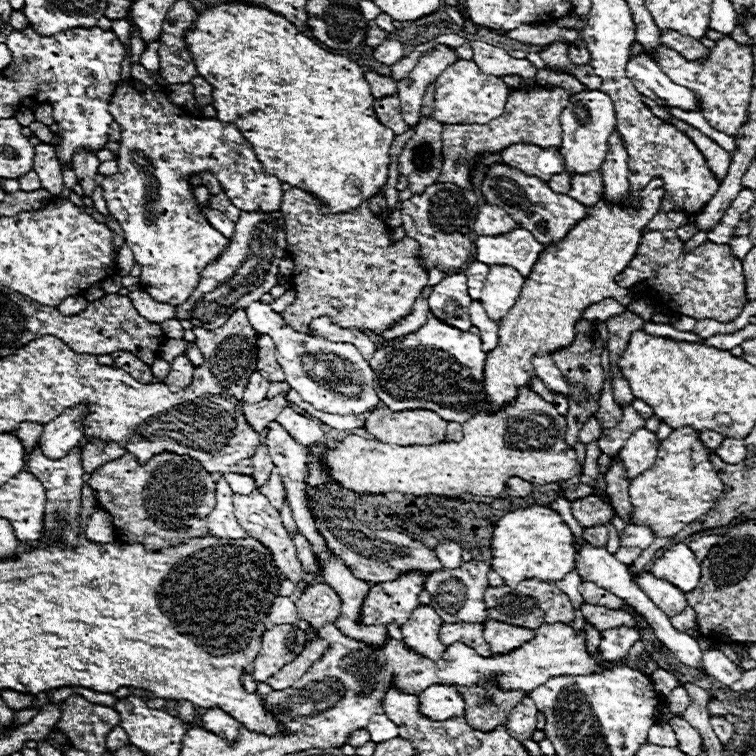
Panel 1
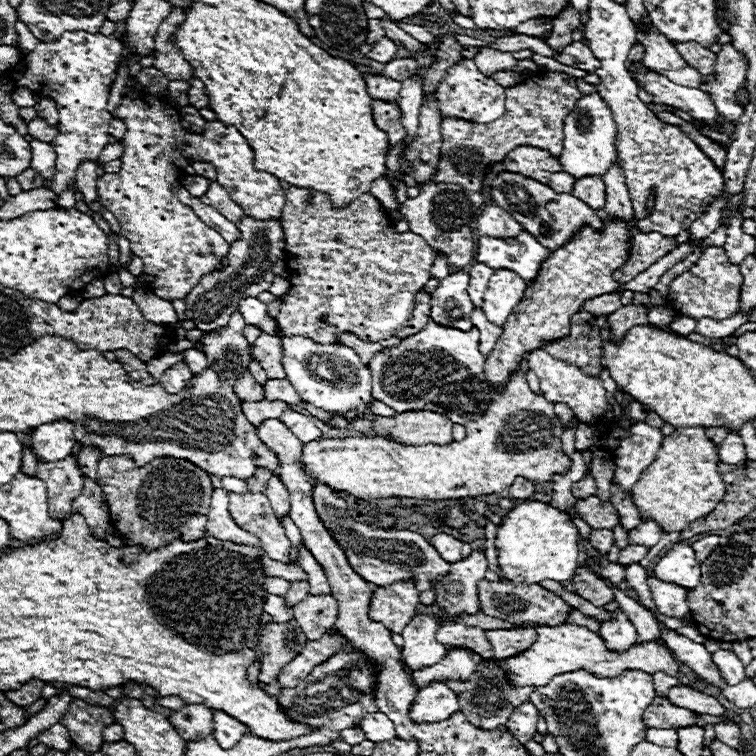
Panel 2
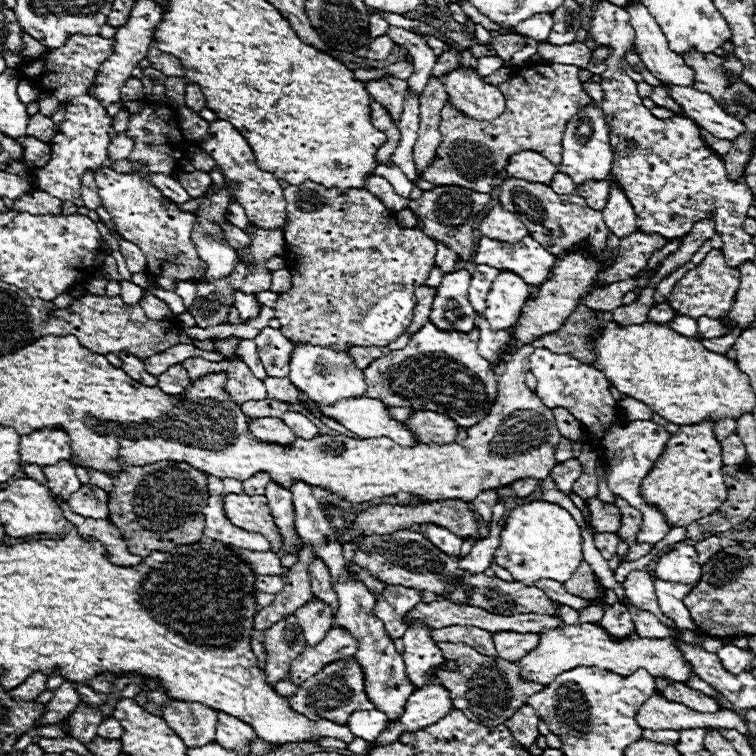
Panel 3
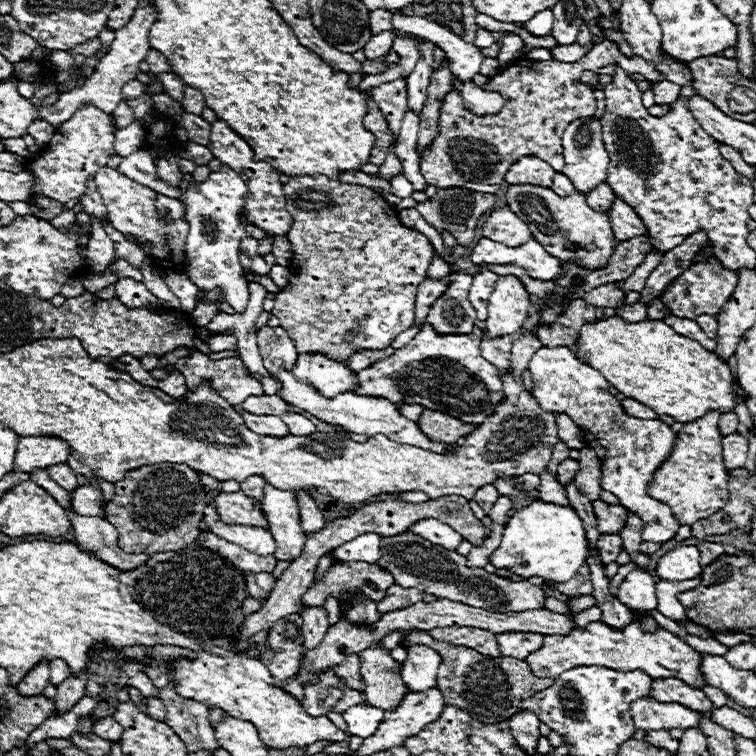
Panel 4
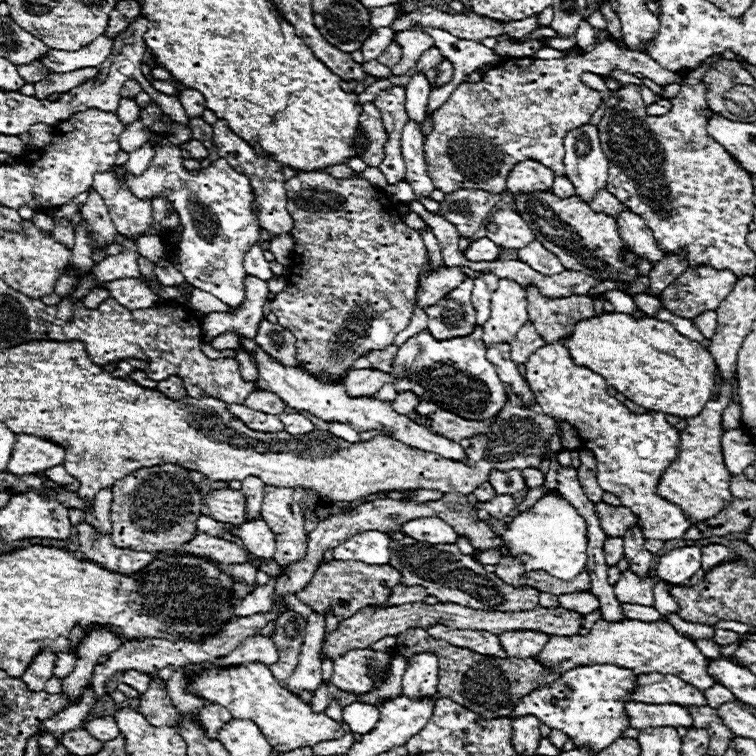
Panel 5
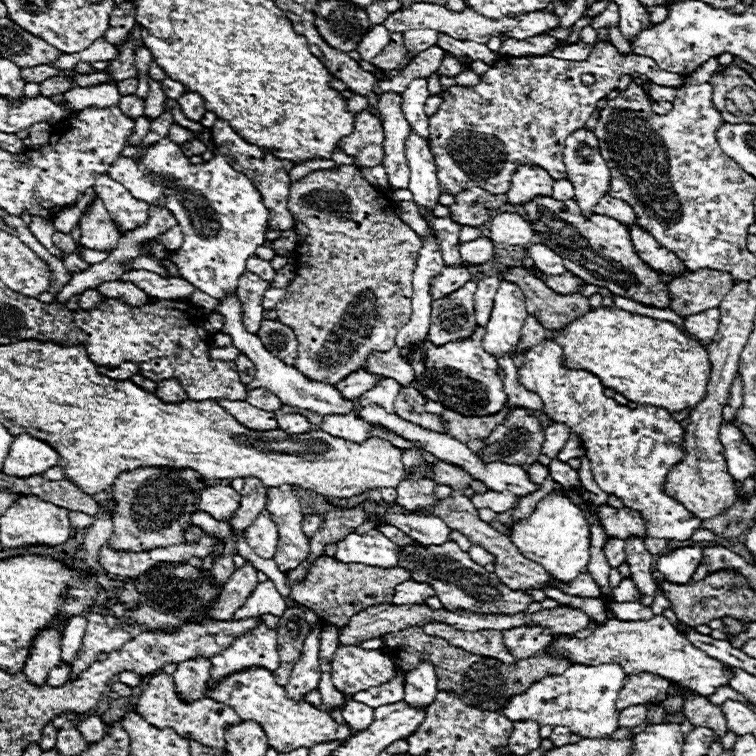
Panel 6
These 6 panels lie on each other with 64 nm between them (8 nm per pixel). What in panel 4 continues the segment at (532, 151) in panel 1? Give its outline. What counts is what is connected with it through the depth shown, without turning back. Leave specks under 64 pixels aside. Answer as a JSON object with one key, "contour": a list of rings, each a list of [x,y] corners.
{"contour":[[[524,156],[522,160],[518,160],[518,164],[510,166],[510,172],[506,172],[506,182],[550,188],[554,174],[554,168],[550,168],[544,160],[538,160],[536,156]]]}

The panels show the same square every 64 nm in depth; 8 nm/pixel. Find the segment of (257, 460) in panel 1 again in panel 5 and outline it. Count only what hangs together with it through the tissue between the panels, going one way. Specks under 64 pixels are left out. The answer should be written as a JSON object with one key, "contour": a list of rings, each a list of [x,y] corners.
{"contour":[[[250,476],[242,480],[242,490],[246,498],[246,520],[254,520],[260,516],[262,510],[262,498],[264,498],[264,484],[256,476]]]}

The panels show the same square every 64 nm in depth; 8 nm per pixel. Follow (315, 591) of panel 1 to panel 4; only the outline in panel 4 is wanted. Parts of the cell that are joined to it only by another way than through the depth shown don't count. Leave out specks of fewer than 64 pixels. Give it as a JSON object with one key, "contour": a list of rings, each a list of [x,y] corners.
{"contour":[[[306,608],[302,614],[302,636],[304,636],[304,648],[302,654],[306,654],[308,650],[314,650],[324,634],[328,632],[330,624],[328,624],[328,612],[324,608]]]}

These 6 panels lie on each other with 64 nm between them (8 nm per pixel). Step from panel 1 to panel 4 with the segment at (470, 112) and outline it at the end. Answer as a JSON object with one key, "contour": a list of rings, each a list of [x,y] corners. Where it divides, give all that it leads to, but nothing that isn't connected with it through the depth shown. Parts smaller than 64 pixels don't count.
{"contour":[[[454,78],[452,80],[452,90],[460,90],[466,104],[478,114],[496,114],[502,108],[502,98],[496,96],[496,92],[486,92],[480,86],[476,86],[472,80],[458,82]]]}

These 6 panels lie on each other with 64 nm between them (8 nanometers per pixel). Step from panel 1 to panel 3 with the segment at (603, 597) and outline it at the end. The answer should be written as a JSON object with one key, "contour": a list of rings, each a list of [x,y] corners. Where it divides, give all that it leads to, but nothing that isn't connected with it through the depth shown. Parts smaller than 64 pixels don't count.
{"contour":[[[582,562],[578,566],[578,572],[574,572],[574,576],[564,584],[564,588],[566,588],[566,592],[586,598],[590,602],[596,602],[600,598],[600,590],[596,586],[594,572],[592,572],[590,564],[586,564],[586,562]]]}

